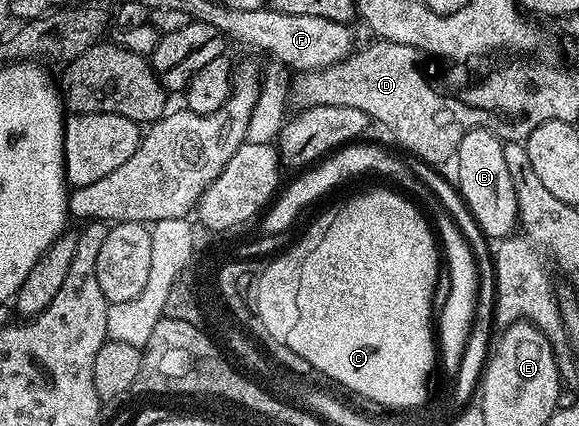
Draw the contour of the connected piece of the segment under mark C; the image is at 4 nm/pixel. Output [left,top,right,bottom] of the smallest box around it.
[290,191,440,408]

